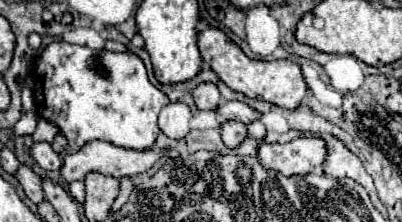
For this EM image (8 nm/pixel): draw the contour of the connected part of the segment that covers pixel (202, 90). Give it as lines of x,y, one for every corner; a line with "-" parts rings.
201,83
193,89
193,99
197,109
213,111
219,105
219,89
213,83

